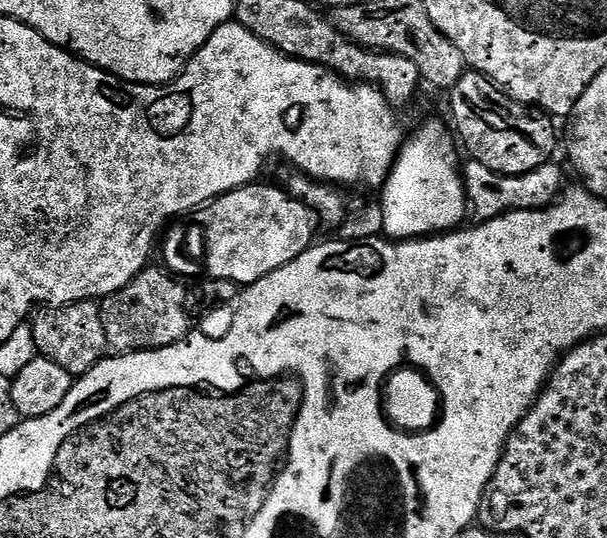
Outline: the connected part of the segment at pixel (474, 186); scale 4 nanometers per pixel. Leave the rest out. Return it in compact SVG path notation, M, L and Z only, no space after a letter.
M474 160L468 163L463 168L464 186L472 213L480 221L495 219L511 210L546 209L560 197L563 190L563 172L555 162L542 165L533 172L514 175L495 173Z

